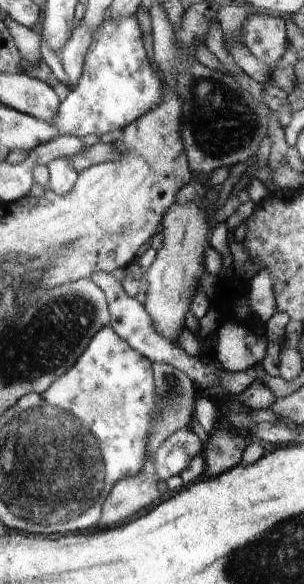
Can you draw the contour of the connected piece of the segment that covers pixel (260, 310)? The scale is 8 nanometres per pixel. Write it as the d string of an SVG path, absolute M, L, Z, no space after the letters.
M261 269L249 282L248 303L256 320L264 325L275 315L273 285L268 270Z

